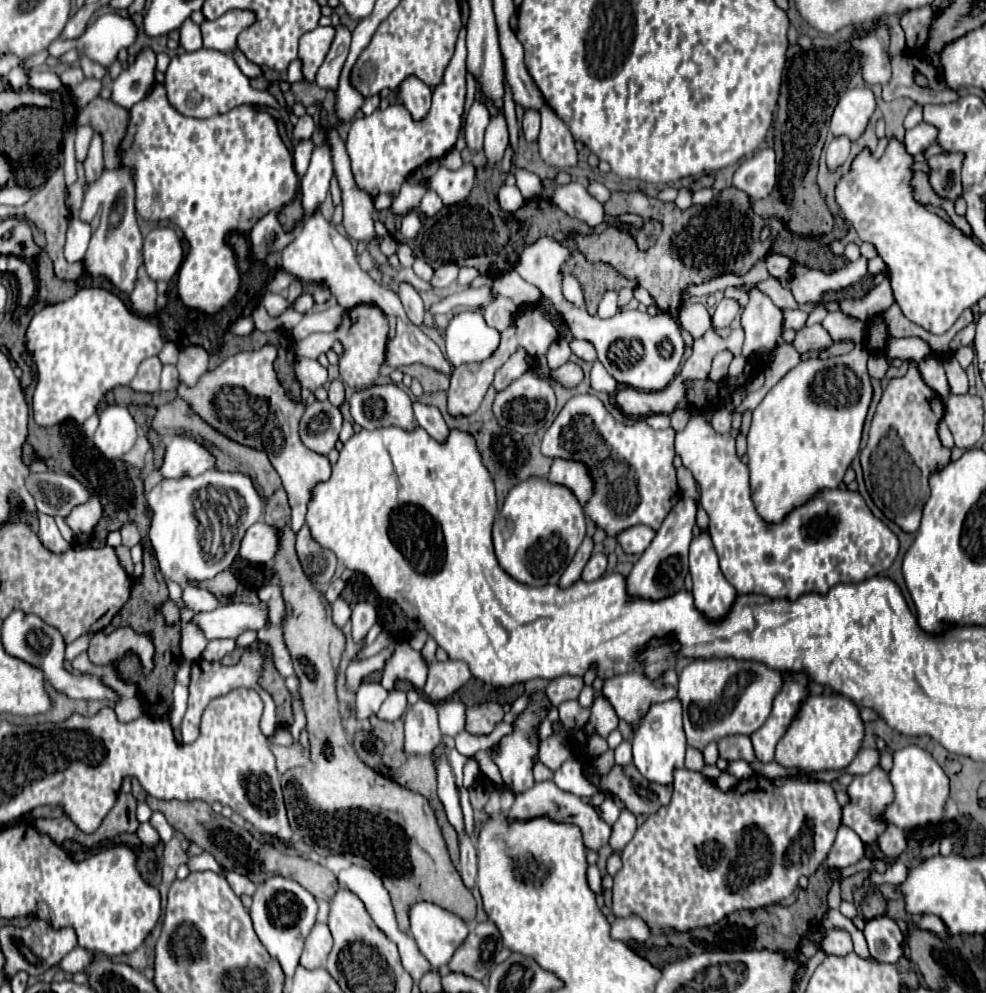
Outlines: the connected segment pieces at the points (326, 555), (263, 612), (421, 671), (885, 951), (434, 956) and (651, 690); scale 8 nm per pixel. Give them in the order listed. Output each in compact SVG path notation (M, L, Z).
M303 525L297 531L297 555L301 561L301 567L305 571L305 575L309 577L309 581L313 585L321 585L321 583L329 583L329 579L335 573L337 567L337 557L329 551L323 549L319 543L311 541L309 529Z
M233 603L233 605L221 605L215 611L209 613L195 613L193 623L203 631L203 635L207 639L235 639L237 635L241 635L247 629L261 629L267 623L267 605L247 605L247 603Z
M399 643L393 657L385 663L383 669L383 685L391 687L397 679L407 679L415 687L423 687L427 681L429 665L425 663L421 651L411 649L407 643Z
M887 915L869 919L863 929L869 953L881 963L895 963L903 955L903 935L893 919Z
M425 901L411 907L409 919L409 933L435 969L441 969L451 961L453 953L461 947L469 933L469 925L461 917Z
M625 673L607 679L603 685L603 695L615 705L619 719L627 721L635 733L649 707L675 699L677 691L669 685L655 687L643 673Z

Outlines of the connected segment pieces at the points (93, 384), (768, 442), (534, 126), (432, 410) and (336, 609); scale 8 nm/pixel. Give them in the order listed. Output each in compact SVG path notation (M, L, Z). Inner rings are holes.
M89 287L35 313L25 345L37 365L33 419L41 427L53 427L65 419L83 423L91 417L107 391L117 385L129 385L139 363L163 349L163 337L159 319L135 315L115 293Z
M855 345L851 353L829 357L825 361L805 359L793 367L775 387L771 387L765 399L755 407L747 433L749 485L755 509L767 525L781 523L795 507L811 501L819 491L841 485L847 467L859 451L861 431L871 403L867 359L869 351L863 345Z
M525 113L523 117L523 137L527 143L537 141L539 137L539 113Z
M413 403L413 411L415 411L415 419L417 423L439 443L445 443L449 437L449 427L445 425L441 413L437 407L427 407L421 403Z
M339 597L331 607L333 607L333 623L335 623L337 627L343 627L343 625L349 621L349 617L351 617L351 607L349 607L349 603L345 603L345 601Z

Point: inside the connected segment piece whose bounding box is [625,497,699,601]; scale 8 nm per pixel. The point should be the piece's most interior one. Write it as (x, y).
(660, 572)

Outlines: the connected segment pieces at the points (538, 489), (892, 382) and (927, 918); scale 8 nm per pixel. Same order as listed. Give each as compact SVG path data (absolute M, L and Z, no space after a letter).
M531 477L515 485L515 489L507 493L503 509L496 515L493 525L494 552L499 559L501 569L509 573L513 579L517 579L519 583L535 585L535 587L557 585L563 569L569 565L583 537L585 537L585 515L575 495L567 487L551 485L547 479L539 479L539 477Z
M909 367L903 377L889 379L877 411L871 419L869 439L861 451L861 467L867 491L883 515L903 531L917 531L923 505L929 499L929 475L941 471L951 451L941 445L937 425L945 415L943 399L925 385L917 367Z
M924 915L917 926L920 929L937 933L937 935L942 935L947 932L947 928L945 927L943 921L935 915Z

